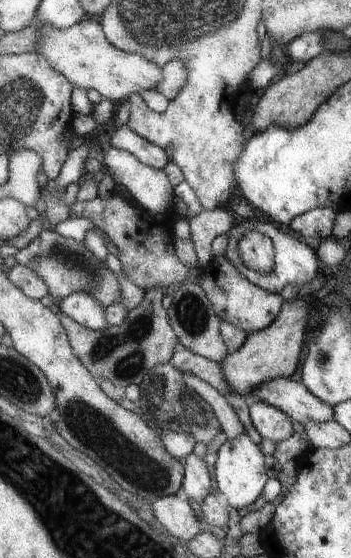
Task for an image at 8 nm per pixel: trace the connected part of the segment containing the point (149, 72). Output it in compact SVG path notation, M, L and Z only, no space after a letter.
M85 17L69 28L59 30L51 24L39 23L39 40L35 53L41 54L53 70L59 70L75 88L93 88L103 99L119 102L131 94L155 90L163 80L163 68L155 62L133 52L125 52L113 46L104 33L104 27L98 18Z

